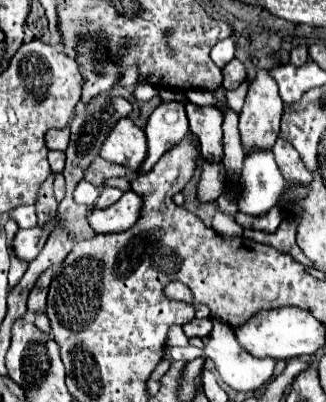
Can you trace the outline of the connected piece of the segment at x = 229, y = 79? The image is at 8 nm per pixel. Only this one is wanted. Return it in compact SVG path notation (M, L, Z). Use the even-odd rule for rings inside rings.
M238 59L230 61L230 63L222 69L222 73L224 73L224 83L222 83L224 89L238 89L238 85L240 85L240 83L244 81L244 77L246 77L244 65L242 65Z

